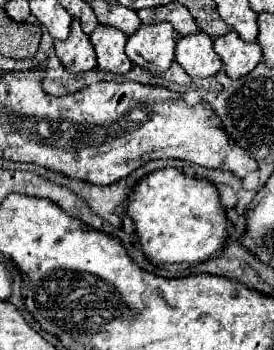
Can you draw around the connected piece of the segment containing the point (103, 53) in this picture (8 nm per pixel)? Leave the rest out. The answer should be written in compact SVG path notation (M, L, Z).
M98 24L94 28L94 32L90 34L90 40L96 48L96 56L98 56L98 70L104 72L128 72L132 68L132 62L128 60L124 46L128 36L112 26L104 26Z

